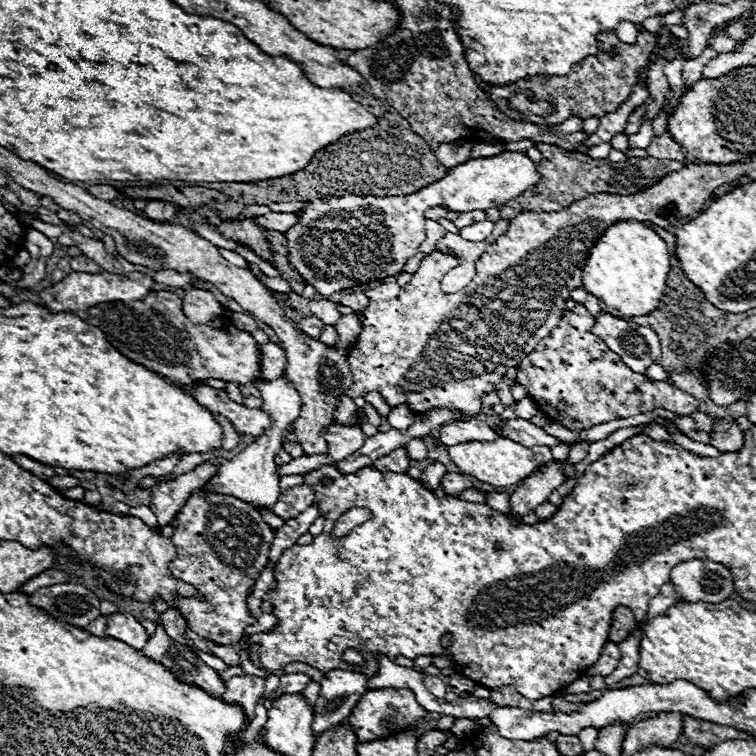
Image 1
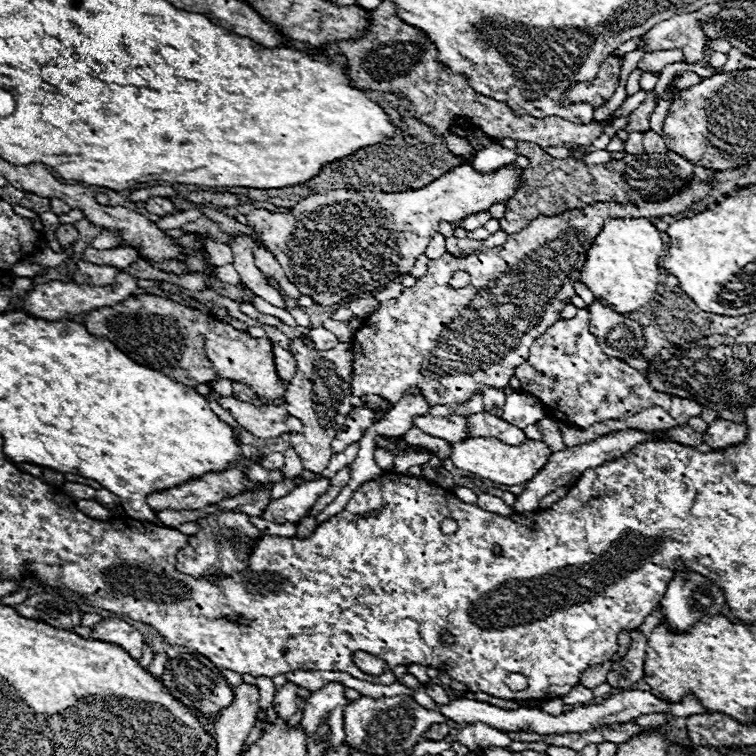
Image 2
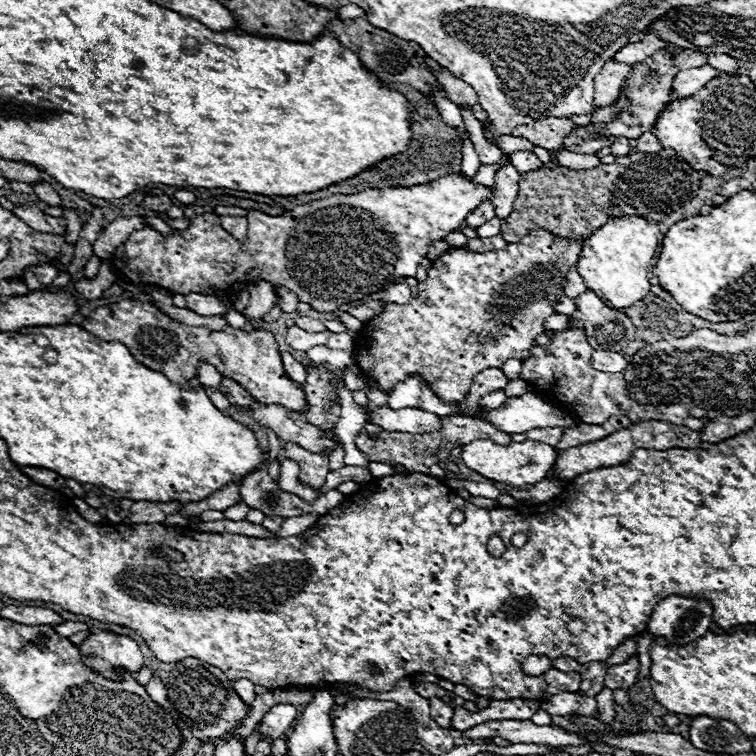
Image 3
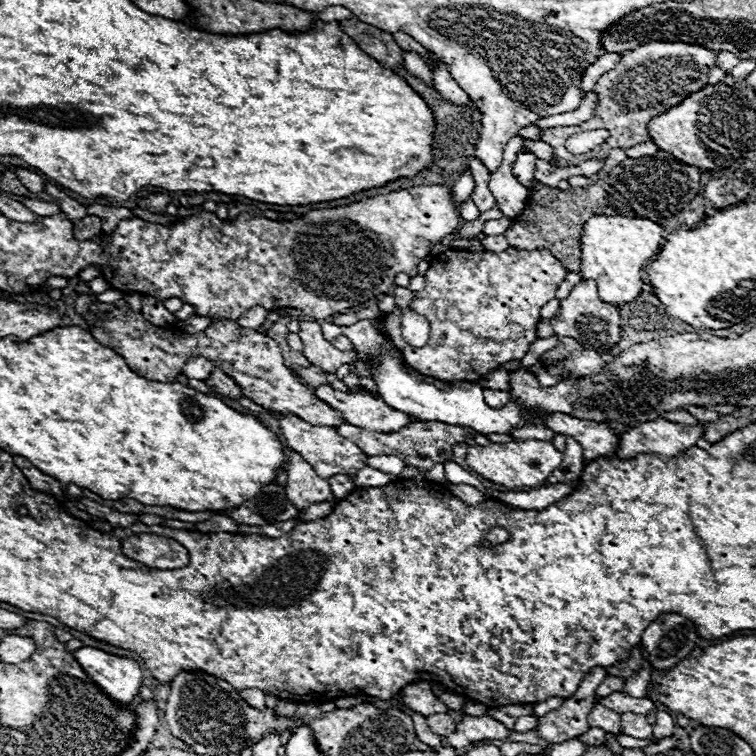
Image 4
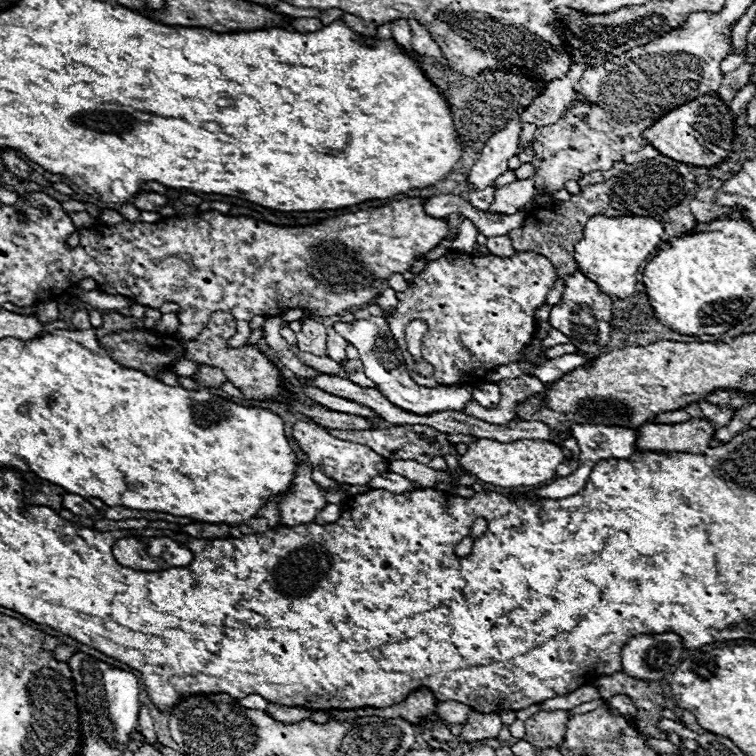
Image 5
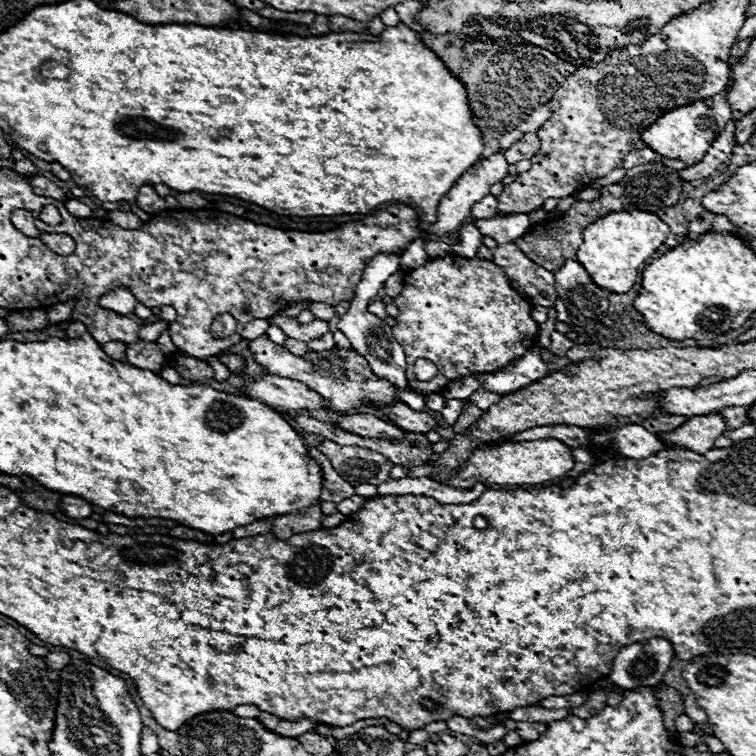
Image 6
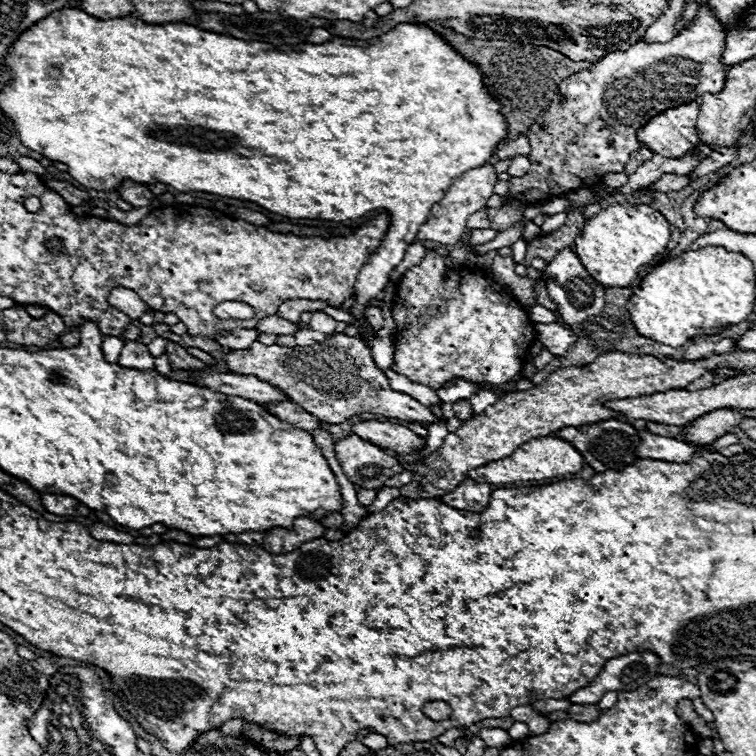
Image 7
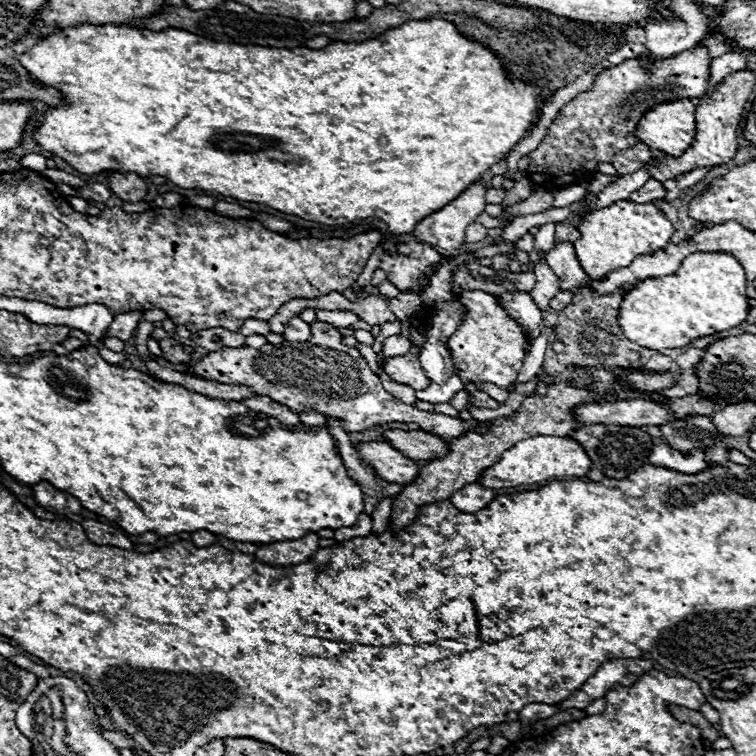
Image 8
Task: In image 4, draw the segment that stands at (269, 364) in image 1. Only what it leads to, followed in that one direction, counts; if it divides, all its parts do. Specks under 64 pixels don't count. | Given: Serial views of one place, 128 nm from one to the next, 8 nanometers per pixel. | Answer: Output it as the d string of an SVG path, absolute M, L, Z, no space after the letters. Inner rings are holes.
M298 366L298 368L296 368L296 372L298 372L298 376L300 376L308 386L332 384L336 390L348 392L346 384L344 384L344 382L340 382L340 380L336 378L336 374L324 374L324 372L322 372L320 368L316 368L316 366L310 366L310 368L302 368L302 366Z

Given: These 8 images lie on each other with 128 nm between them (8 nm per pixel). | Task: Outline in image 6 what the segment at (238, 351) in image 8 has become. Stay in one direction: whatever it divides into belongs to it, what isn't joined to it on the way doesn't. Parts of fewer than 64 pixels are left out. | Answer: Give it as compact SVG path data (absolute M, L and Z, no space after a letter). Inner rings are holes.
M262 334L260 338L252 340L250 350L252 350L256 362L262 364L270 374L300 380L308 388L316 390L320 396L330 400L330 404L332 404L330 410L346 412L354 406L360 406L362 398L368 398L372 402L384 402L384 404L392 404L394 400L398 400L394 386L390 382L374 376L370 372L370 366L366 366L366 360L356 350L344 352L336 346L334 350L326 350L326 352L312 352L308 356L294 356L284 346L270 342L268 334Z

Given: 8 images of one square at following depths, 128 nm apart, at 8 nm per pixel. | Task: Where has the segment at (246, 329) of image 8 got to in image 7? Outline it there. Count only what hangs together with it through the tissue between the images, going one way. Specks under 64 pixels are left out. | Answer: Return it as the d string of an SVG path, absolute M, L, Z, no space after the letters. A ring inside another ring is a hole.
M276 314L274 316L266 316L258 322L258 330L260 332L272 332L272 334L296 334L300 328L304 326L304 322L286 322L284 318L278 318Z

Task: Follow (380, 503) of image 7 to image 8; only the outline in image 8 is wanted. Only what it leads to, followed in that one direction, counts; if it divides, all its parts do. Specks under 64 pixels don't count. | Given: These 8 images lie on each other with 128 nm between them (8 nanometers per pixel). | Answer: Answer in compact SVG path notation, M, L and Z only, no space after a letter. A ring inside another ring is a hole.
M384 498L378 502L378 506L374 508L374 514L372 514L372 530L376 534L384 532L386 528L386 522L388 522L388 516L390 516L390 506L392 506L392 498Z

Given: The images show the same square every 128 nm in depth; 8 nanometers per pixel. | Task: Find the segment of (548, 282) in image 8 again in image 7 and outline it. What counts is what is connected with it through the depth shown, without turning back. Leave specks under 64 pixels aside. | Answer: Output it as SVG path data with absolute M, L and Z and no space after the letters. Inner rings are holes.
M540 304L532 306L528 314L530 314L530 320L532 320L532 322L556 322L554 312L548 310L548 308L544 308L544 306L540 306Z

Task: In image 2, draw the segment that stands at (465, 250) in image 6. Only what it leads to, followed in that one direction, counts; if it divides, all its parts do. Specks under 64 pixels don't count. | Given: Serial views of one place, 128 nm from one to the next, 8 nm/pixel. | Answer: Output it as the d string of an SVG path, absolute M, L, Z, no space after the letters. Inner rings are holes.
M490 144L482 150L476 150L476 156L472 160L472 166L480 172L492 172L498 170L506 164L512 164L516 160L516 152L514 150L506 150L504 146L498 144Z

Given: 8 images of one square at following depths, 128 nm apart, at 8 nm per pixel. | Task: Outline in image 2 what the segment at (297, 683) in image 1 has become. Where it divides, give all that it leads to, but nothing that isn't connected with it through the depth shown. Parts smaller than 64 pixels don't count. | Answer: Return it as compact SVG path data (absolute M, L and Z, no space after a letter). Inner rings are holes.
M286 682L284 686L280 686L280 690L276 690L276 696L274 696L276 712L278 712L282 718L290 718L290 716L298 710L296 698L298 698L298 684Z

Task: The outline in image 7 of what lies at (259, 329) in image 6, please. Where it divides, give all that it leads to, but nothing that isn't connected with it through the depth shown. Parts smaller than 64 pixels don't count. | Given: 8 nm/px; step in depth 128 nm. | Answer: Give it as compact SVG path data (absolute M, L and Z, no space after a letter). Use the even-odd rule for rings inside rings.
M238 328L238 330L232 330L230 334L226 336L218 336L216 342L222 344L224 348L230 348L230 350L236 350L236 348L246 348L250 346L262 332L256 330L256 328Z

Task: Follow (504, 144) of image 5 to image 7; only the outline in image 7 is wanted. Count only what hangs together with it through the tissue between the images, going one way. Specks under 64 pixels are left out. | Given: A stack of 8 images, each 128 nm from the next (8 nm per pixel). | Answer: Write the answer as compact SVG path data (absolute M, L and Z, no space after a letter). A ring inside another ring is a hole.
M492 164L472 168L472 170L464 172L462 176L454 178L454 182L450 184L446 196L438 204L432 206L428 222L420 228L416 240L434 240L434 242L440 242L440 244L456 244L456 242L460 242L464 232L466 232L468 216L486 206L488 198L492 196L492 190L494 190L496 182L498 182L498 176L496 176L496 170L494 170Z

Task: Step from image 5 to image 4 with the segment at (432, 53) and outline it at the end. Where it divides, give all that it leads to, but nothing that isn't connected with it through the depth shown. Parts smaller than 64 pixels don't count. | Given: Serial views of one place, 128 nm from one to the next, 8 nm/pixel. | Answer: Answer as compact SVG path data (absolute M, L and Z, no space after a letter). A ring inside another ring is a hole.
M430 54L432 56L432 60L438 64L438 70L434 72L434 82L436 82L436 88L438 88L438 92L448 100L448 102L452 102L452 104L456 104L456 106L468 106L468 94L454 82L454 78L450 76L450 72L448 72L448 68L446 68L446 64L444 62L440 62L440 60L436 60L434 58L434 54Z

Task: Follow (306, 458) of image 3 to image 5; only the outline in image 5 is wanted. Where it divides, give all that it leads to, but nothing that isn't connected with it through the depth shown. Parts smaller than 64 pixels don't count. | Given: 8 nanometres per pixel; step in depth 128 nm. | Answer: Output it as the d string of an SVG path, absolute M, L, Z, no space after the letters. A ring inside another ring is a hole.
M298 462L298 470L290 492L280 500L280 522L284 526L298 526L312 522L314 516L326 506L326 490L312 480L308 462Z

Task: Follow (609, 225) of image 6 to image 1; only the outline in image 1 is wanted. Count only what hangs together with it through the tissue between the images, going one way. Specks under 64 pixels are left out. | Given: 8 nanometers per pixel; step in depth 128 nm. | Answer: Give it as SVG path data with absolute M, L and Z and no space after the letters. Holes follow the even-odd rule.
M616 222L606 228L606 232L598 238L596 246L590 250L590 258L586 260L586 266L582 270L582 286L600 300L602 312L614 314L614 316L646 316L650 310L656 310L660 304L660 298L666 290L666 278L670 274L670 254L666 248L666 242L652 230L646 228L642 222Z

